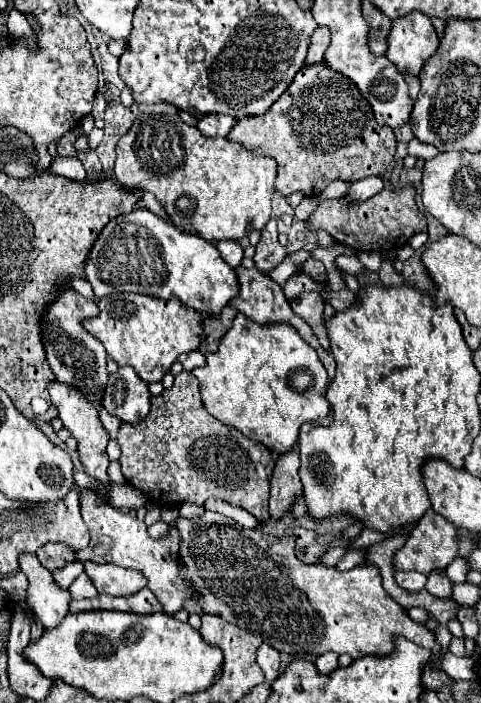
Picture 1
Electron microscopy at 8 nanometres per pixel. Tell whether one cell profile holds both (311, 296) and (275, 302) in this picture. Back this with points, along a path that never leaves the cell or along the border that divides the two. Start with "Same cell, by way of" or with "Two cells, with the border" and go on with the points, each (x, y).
Two cells, with the border (289, 300), (290, 309), (308, 323), (314, 335), (318, 338), (320, 345), (330, 352)

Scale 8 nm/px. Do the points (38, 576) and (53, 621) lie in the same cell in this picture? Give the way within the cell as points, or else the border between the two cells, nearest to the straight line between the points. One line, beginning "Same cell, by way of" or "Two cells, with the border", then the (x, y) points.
Same cell, by way of (50, 603)

